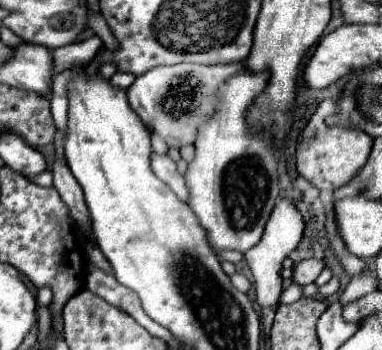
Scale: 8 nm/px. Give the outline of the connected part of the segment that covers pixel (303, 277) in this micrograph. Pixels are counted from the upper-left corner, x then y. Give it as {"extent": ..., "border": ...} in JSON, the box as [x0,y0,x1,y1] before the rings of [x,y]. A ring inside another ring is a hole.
{"extent":[293,258,325,286],"border":[[[309,258],[309,260],[303,260],[299,262],[295,268],[293,268],[293,280],[301,286],[305,284],[311,284],[317,280],[317,276],[321,274],[321,270],[325,268],[325,262],[323,260],[315,260],[315,258]]]}

